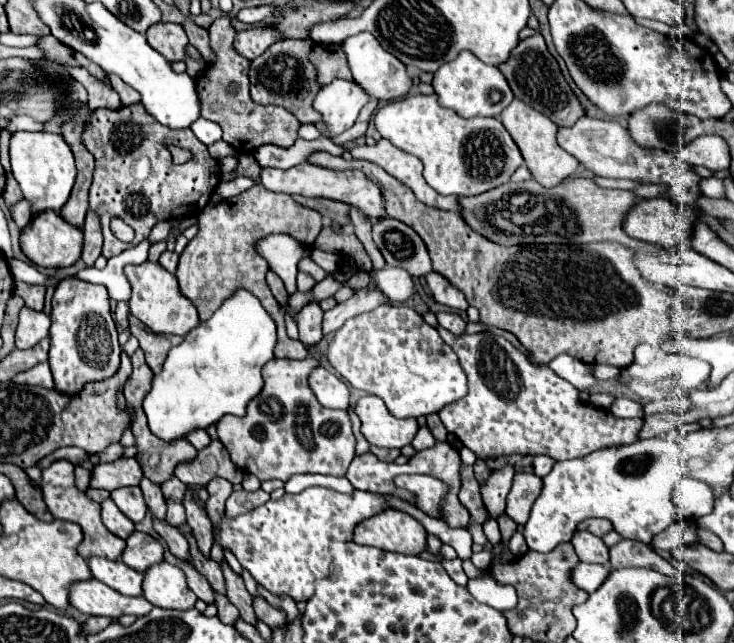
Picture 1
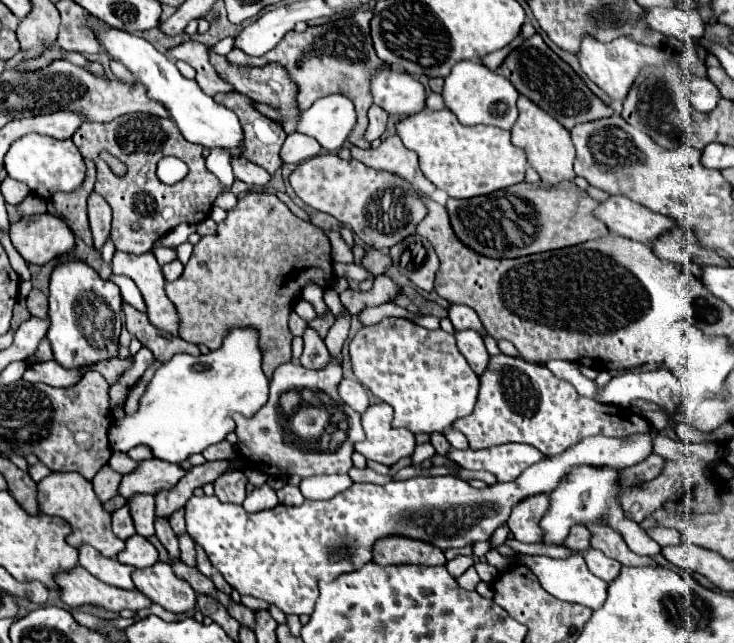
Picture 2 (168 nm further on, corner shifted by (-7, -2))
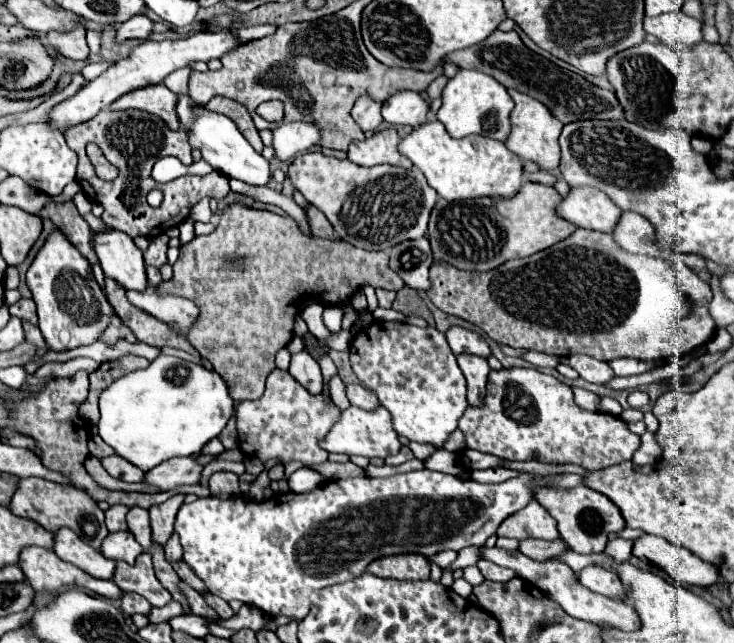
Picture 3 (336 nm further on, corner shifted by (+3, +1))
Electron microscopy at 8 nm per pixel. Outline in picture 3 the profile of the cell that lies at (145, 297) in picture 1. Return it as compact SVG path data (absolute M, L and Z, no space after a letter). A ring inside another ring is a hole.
M116 229L98 233L94 239L94 251L104 275L114 279L118 285L134 291L144 291L148 287L142 251L126 233Z

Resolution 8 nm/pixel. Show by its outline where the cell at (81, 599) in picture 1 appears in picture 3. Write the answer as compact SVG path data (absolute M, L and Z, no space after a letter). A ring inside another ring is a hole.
M42 547L24 549L20 553L18 565L36 591L54 593L62 587L84 587L112 601L122 599L124 595L114 581L102 581L102 579L90 577L82 569L72 567L72 563L66 563L60 557L56 557L54 551L48 551Z

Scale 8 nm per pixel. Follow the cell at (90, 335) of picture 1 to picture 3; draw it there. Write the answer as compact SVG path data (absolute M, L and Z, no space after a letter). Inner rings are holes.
M60 231L52 233L38 251L26 273L26 281L38 307L38 327L48 349L56 353L94 343L96 337L100 337L100 329L110 325L114 317L114 309L106 301L102 287L96 283L88 259L84 259Z

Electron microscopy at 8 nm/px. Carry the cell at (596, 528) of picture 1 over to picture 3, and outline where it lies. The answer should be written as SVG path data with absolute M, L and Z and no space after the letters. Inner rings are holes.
M524 539L524 541L520 541L518 551L528 555L528 557L532 557L532 559L544 561L544 559L550 559L550 557L556 557L556 555L564 555L568 551L568 545L564 545L562 539L556 539L556 541Z

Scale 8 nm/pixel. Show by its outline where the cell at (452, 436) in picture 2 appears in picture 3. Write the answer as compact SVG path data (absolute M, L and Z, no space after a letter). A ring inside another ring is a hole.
M456 429L456 433L452 433L452 437L448 437L448 441L444 443L446 451L456 451L462 453L464 451L464 435L460 429Z

